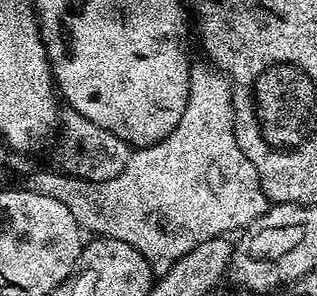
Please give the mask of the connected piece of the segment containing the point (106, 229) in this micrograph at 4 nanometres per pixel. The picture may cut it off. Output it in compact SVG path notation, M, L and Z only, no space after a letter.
M208 62L194 63L189 69L189 93L187 94L187 106L183 110L183 118L179 118L179 126L175 126L175 130L171 130L171 134L167 134L167 138L163 138L159 142L155 142L146 148L133 148L127 158L126 168L119 173L119 178L111 178L102 184L96 184L94 180L81 180L78 176L70 176L60 170L52 170L53 172L33 172L29 176L28 191L38 192L44 196L55 198L59 202L63 202L63 206L67 206L67 210L71 210L71 218L75 218L77 228L93 232L94 237L110 236L119 242L127 242L131 246L135 246L135 250L142 252L154 265L168 266L177 259L178 256L187 254L195 246L199 246L203 242L207 242L216 236L225 236L238 228L244 230L249 225L254 224L259 218L263 218L263 214L271 206L271 202L267 198L267 194L263 194L263 186L259 182L259 174L255 170L255 166L251 166L251 158L247 158L247 154L243 154L243 150L239 150L239 142L235 138L235 126L233 125L233 91L229 85L228 79L222 73L218 72L212 64Z

